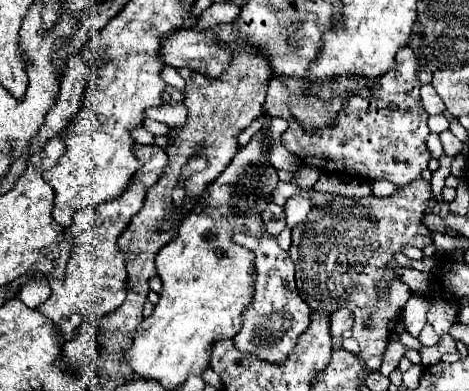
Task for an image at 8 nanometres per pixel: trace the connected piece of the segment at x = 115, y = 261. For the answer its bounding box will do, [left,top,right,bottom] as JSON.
[38,177,146,341]

